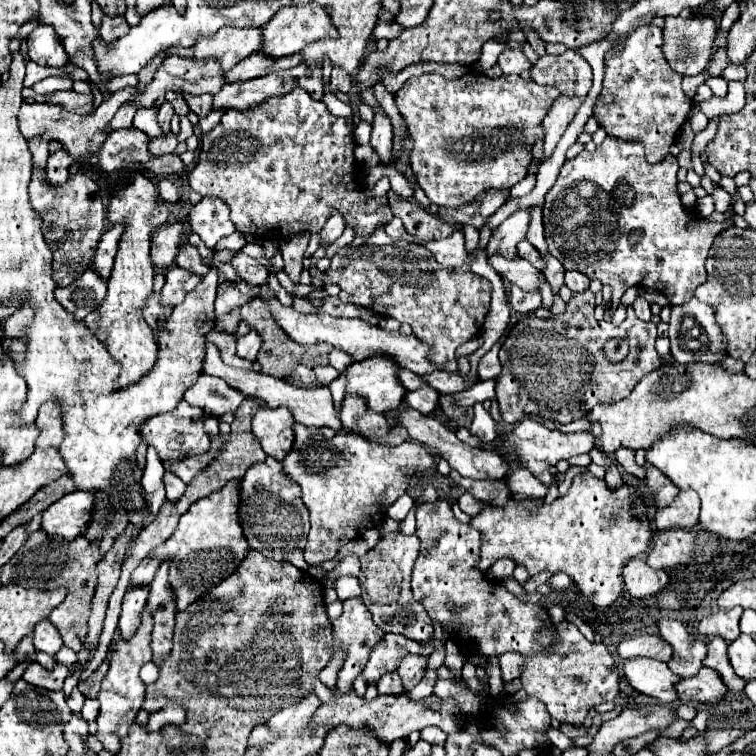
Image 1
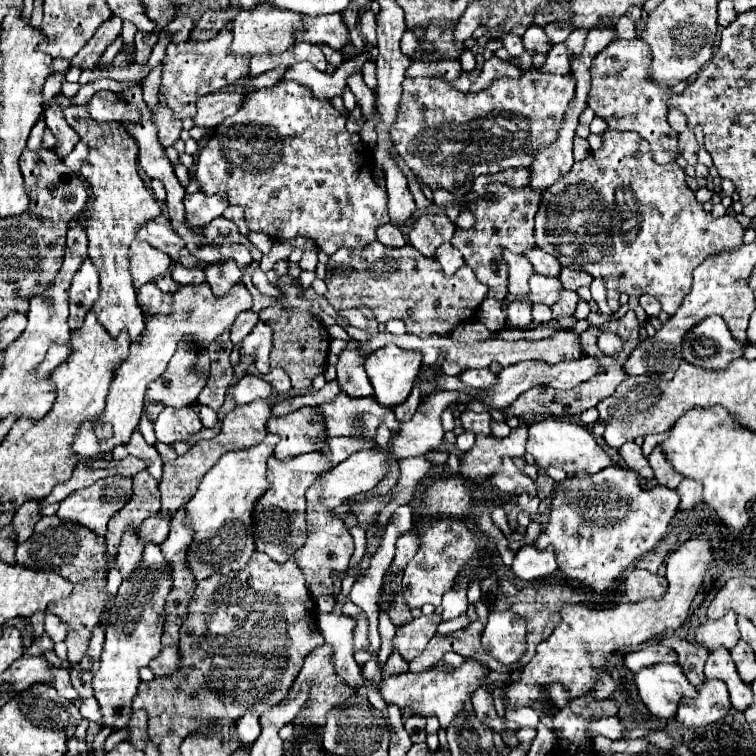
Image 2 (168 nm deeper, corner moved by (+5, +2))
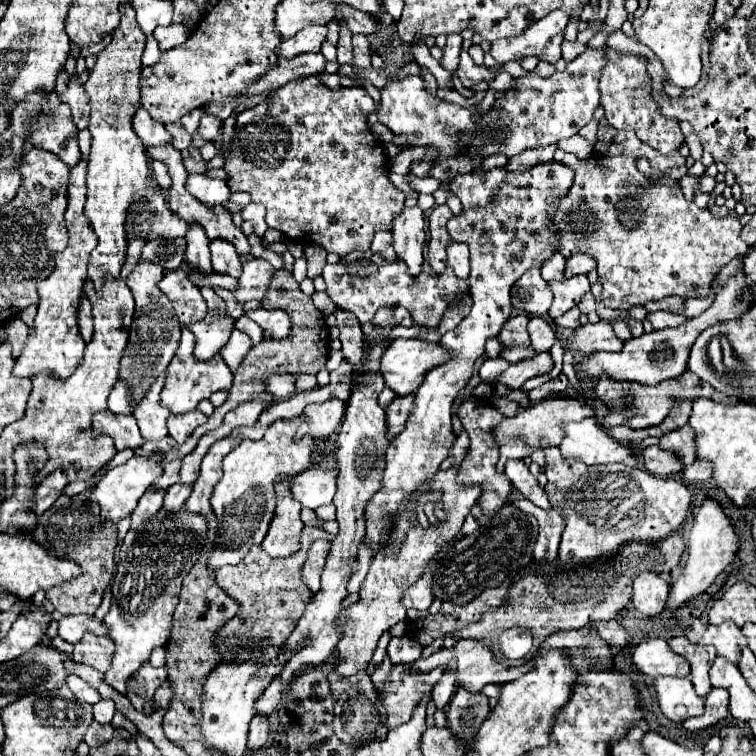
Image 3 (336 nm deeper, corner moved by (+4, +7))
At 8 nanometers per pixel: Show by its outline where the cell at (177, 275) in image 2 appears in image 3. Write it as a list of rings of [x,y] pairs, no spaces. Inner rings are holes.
[[[189,225],[189,233],[185,233],[187,239],[187,251],[185,261],[201,267],[203,273],[211,275],[211,253],[209,253],[209,239],[205,237],[205,229],[201,225]]]

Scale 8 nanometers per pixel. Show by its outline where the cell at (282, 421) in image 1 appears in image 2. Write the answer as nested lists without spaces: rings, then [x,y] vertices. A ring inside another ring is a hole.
[[[310,408],[294,410],[292,414],[286,414],[282,418],[270,416],[266,430],[280,436],[280,442],[274,450],[276,458],[290,458],[314,452],[318,450],[318,444],[312,440],[326,438],[322,418],[316,416]]]

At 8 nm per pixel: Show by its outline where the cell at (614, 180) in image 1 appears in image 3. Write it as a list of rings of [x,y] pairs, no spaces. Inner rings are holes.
[[[619,131],[613,143],[621,143],[625,147],[623,155],[593,155],[589,159],[577,159],[575,155],[567,153],[563,159],[563,163],[575,171],[575,181],[569,193],[561,199],[557,213],[553,215],[555,229],[561,237],[559,253],[565,259],[577,253],[585,253],[597,259],[599,279],[603,281],[601,301],[611,309],[631,309],[635,305],[661,301],[671,295],[679,295],[685,299],[707,297],[711,281],[721,271],[721,267],[733,257],[745,255],[745,251],[749,249],[749,245],[739,237],[743,229],[741,223],[733,215],[727,215],[723,219],[713,217],[709,209],[699,209],[693,201],[687,201],[683,193],[675,189],[675,179],[645,177],[635,165],[637,157],[647,157],[653,167],[657,167],[659,171],[667,171],[685,163],[685,157],[679,151],[663,155],[651,145],[643,143],[633,131]]]

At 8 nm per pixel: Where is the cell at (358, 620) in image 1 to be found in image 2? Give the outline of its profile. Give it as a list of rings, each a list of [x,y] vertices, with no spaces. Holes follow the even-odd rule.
[[[362,612],[356,618],[356,630],[354,630],[354,652],[358,650],[368,650],[370,642],[368,642],[368,616],[366,612]]]

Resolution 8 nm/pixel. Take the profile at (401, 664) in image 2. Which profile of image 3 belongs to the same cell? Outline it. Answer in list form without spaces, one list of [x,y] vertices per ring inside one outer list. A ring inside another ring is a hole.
[[[409,635],[403,637],[393,637],[389,647],[387,647],[387,655],[391,657],[391,663],[413,663],[421,657],[421,645],[417,645],[417,641],[413,641]]]

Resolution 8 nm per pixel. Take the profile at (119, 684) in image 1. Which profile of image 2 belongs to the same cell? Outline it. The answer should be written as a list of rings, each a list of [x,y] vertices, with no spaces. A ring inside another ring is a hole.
[[[148,544],[144,550],[140,568],[128,580],[122,582],[118,596],[108,608],[106,642],[100,658],[100,670],[94,674],[94,680],[92,680],[94,698],[100,704],[102,726],[120,730],[120,728],[126,728],[130,722],[132,698],[136,696],[136,690],[140,684],[138,670],[148,666],[148,662],[162,650],[160,618],[164,618],[164,602],[170,588],[172,588],[172,580],[168,576],[168,566],[162,558],[160,546]]]

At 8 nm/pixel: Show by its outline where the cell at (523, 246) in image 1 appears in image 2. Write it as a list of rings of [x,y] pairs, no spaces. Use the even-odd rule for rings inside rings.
[[[532,248],[532,250],[526,250],[524,256],[532,262],[532,266],[538,274],[544,274],[544,276],[558,276],[560,274],[562,266],[552,254],[548,254],[540,248]]]

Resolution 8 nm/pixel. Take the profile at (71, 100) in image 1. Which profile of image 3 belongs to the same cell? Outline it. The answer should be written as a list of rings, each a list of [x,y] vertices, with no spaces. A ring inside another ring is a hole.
[[[139,107],[139,111],[133,117],[133,129],[147,147],[161,147],[173,143],[173,137],[167,133],[165,125],[153,121],[143,107]]]

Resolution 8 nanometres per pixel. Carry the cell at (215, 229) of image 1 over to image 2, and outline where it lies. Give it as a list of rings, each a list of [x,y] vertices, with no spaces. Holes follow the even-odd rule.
[[[202,192],[186,194],[184,196],[186,206],[186,222],[190,228],[202,228],[210,224],[214,218],[220,218],[222,212],[228,206],[228,200],[222,194],[206,196]]]

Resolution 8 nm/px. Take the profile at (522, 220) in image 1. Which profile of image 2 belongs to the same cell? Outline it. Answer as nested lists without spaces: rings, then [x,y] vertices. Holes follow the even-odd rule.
[[[504,250],[502,260],[508,264],[508,292],[514,298],[526,298],[526,294],[528,294],[528,280],[534,274],[532,264],[524,256],[514,254],[510,250]]]

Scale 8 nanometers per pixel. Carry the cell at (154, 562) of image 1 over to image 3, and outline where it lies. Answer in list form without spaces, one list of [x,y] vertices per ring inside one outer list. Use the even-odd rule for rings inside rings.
[[[175,483],[173,487],[167,489],[167,495],[165,495],[165,507],[167,511],[177,511],[189,497],[189,493],[193,491],[193,485],[181,485],[181,483]]]

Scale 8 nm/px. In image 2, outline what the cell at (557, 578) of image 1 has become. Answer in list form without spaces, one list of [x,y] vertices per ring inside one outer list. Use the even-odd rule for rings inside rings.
[[[522,546],[512,562],[512,572],[522,580],[538,580],[546,578],[556,572],[556,556],[554,548],[548,546],[546,550],[536,550],[534,546]]]

